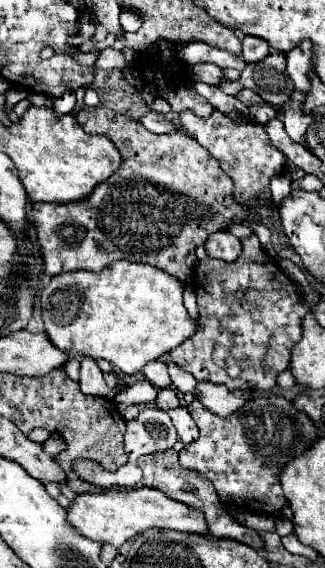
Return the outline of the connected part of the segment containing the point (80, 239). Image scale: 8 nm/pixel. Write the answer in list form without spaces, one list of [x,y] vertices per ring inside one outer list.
[[[84,107],[76,115],[76,121],[82,125],[86,133],[102,133],[110,137],[114,145],[120,149],[124,161],[122,167],[108,181],[98,185],[98,189],[86,201],[68,205],[34,203],[30,207],[30,221],[36,229],[44,271],[48,275],[68,273],[76,269],[102,271],[106,265],[118,259],[128,259],[136,263],[150,263],[184,281],[190,271],[184,263],[186,255],[194,251],[198,245],[204,245],[210,233],[224,231],[228,225],[242,223],[248,217],[258,221],[258,217],[250,209],[238,205],[232,199],[232,181],[220,169],[216,159],[186,133],[178,131],[156,135],[144,129],[140,121],[112,113],[106,107]]]

